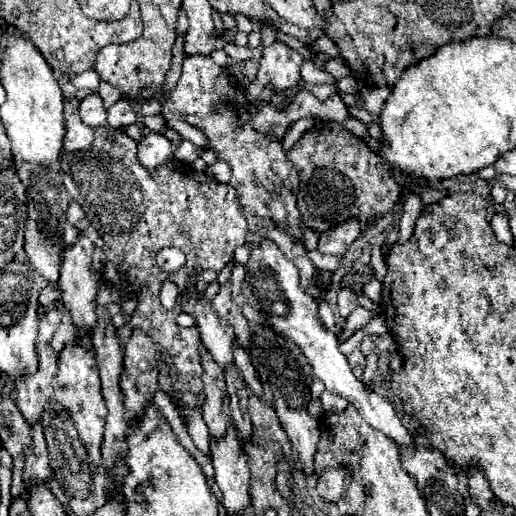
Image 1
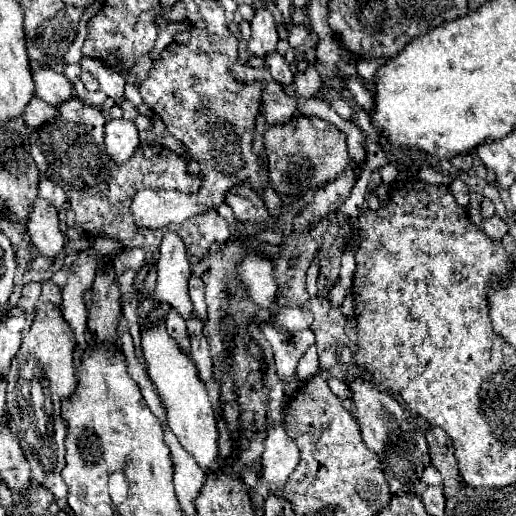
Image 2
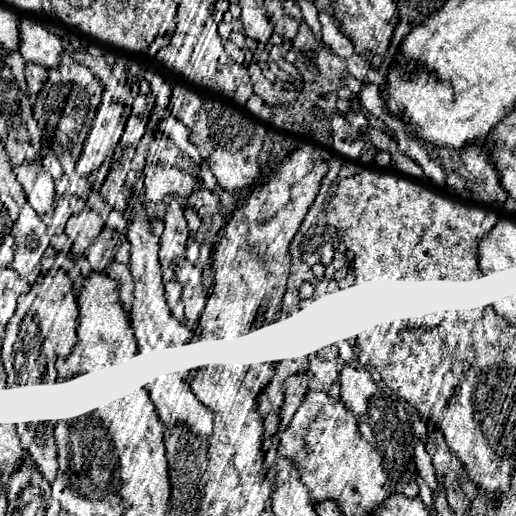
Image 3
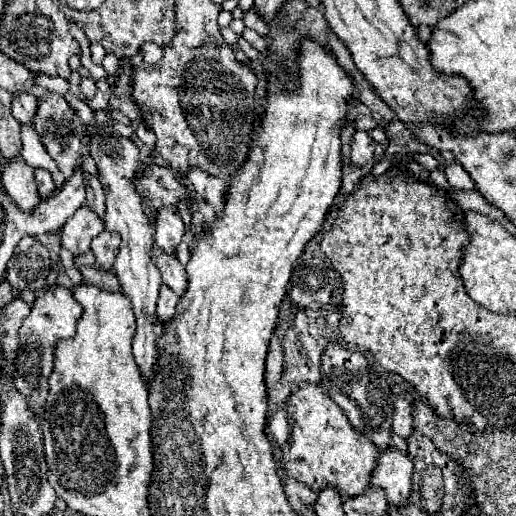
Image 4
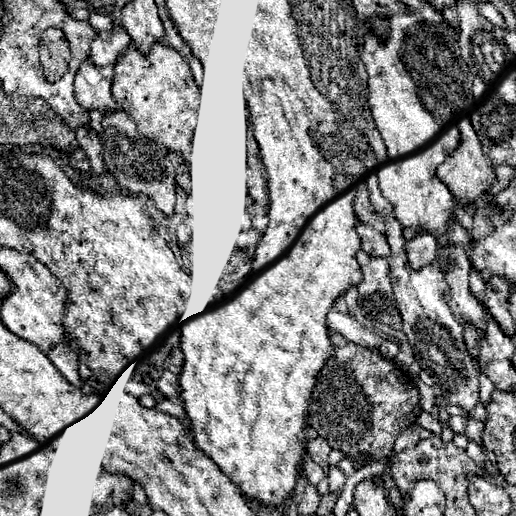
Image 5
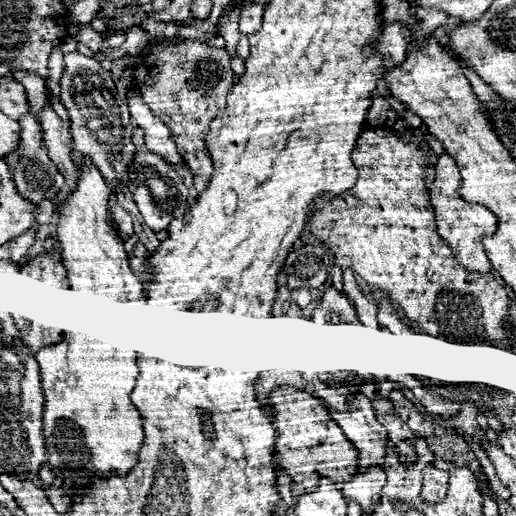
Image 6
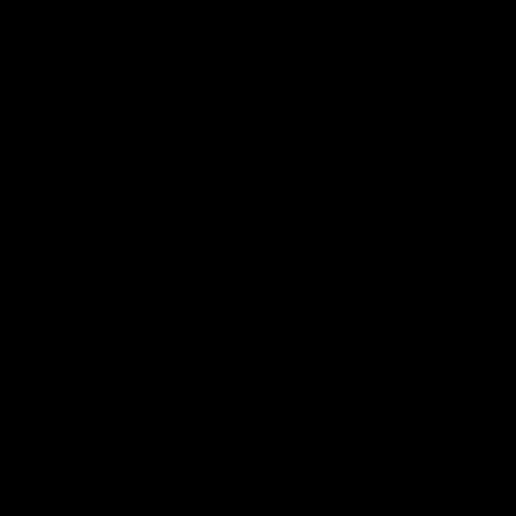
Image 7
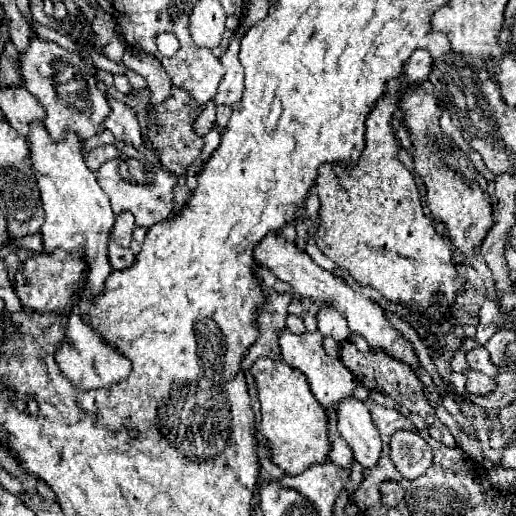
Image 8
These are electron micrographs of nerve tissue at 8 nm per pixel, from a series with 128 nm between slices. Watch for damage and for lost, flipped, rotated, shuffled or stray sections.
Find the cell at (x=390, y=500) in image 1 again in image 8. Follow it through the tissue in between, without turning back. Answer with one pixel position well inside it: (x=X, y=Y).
(x=294, y=424)

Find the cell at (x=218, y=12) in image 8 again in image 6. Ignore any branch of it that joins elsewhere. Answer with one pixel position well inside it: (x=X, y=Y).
(x=201, y=8)

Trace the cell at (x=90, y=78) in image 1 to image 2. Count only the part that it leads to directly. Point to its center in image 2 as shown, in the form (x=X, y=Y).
(x=111, y=83)

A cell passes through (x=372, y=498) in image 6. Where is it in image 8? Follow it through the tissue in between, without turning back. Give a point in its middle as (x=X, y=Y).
(x=355, y=425)

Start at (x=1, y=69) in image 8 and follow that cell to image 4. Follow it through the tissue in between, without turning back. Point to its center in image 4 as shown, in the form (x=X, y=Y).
(x=60, y=129)

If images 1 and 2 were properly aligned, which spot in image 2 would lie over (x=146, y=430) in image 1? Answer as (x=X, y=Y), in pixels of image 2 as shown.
(x=118, y=409)

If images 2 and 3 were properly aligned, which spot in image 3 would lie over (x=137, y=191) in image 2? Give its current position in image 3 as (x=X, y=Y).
(x=139, y=169)

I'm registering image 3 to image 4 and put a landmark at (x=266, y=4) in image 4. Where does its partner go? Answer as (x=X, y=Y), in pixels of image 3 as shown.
(x=258, y=2)

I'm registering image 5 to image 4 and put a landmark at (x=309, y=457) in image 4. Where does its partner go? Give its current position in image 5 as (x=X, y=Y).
(x=167, y=71)

